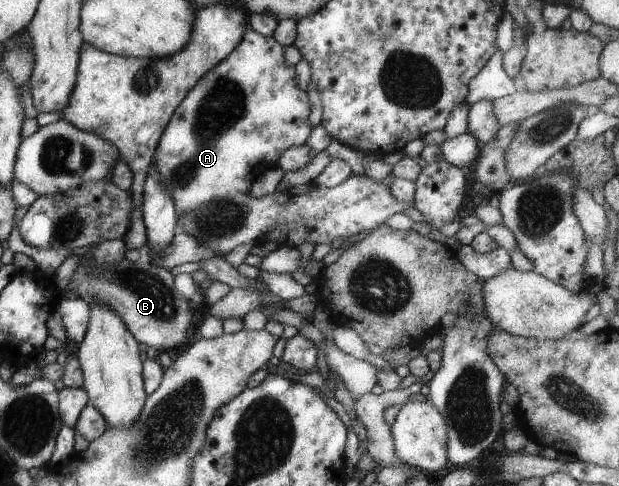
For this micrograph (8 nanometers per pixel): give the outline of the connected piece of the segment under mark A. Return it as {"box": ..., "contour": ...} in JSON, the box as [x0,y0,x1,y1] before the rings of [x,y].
{"box":[152,27,310,217],"contour":[[[246,27],[240,43],[186,93],[172,112],[160,139],[152,163],[160,185],[170,193],[176,217],[214,199],[228,199],[232,193],[248,193],[250,184],[267,169],[276,167],[276,159],[290,146],[301,146],[310,135],[307,94],[294,81],[294,66],[284,61],[282,47],[271,36],[262,36]]]}

